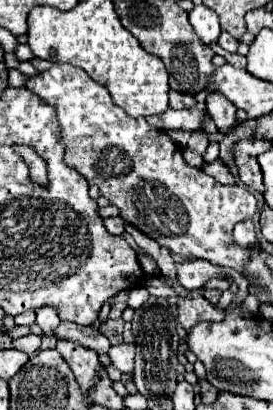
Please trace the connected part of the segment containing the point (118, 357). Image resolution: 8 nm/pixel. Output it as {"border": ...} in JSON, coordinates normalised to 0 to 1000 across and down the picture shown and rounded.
{"border":[[[447,837],[447,841],[425,841],[396,856],[396,871],[410,880],[410,890],[425,900],[440,900],[447,910],[469,910],[484,915],[484,900],[491,900],[491,856],[498,846],[484,837]]]}

